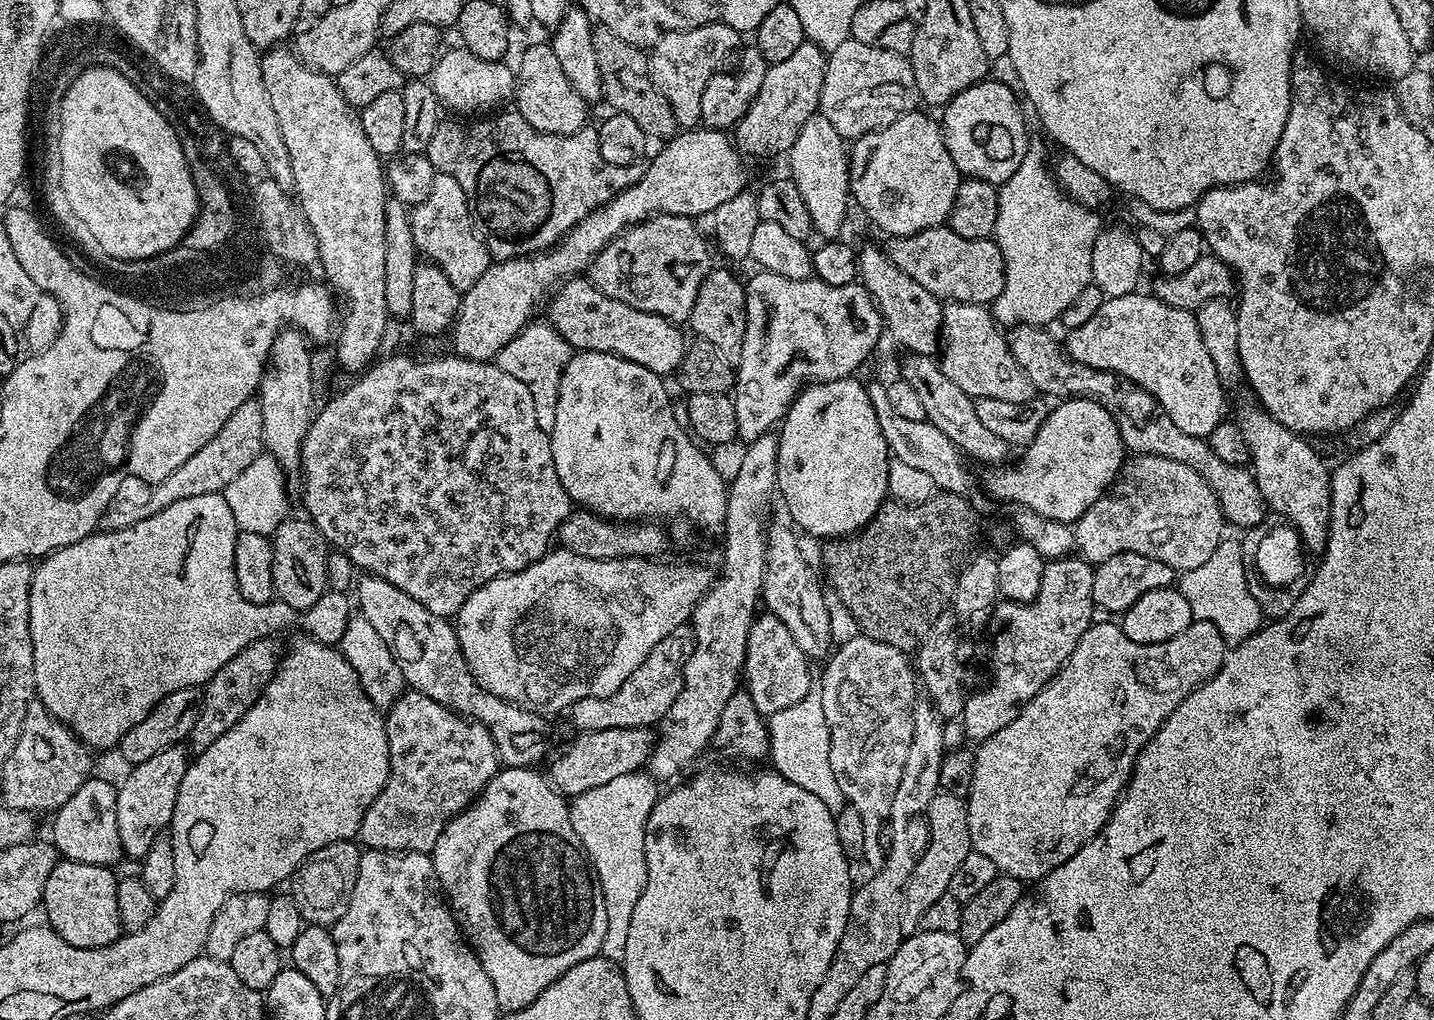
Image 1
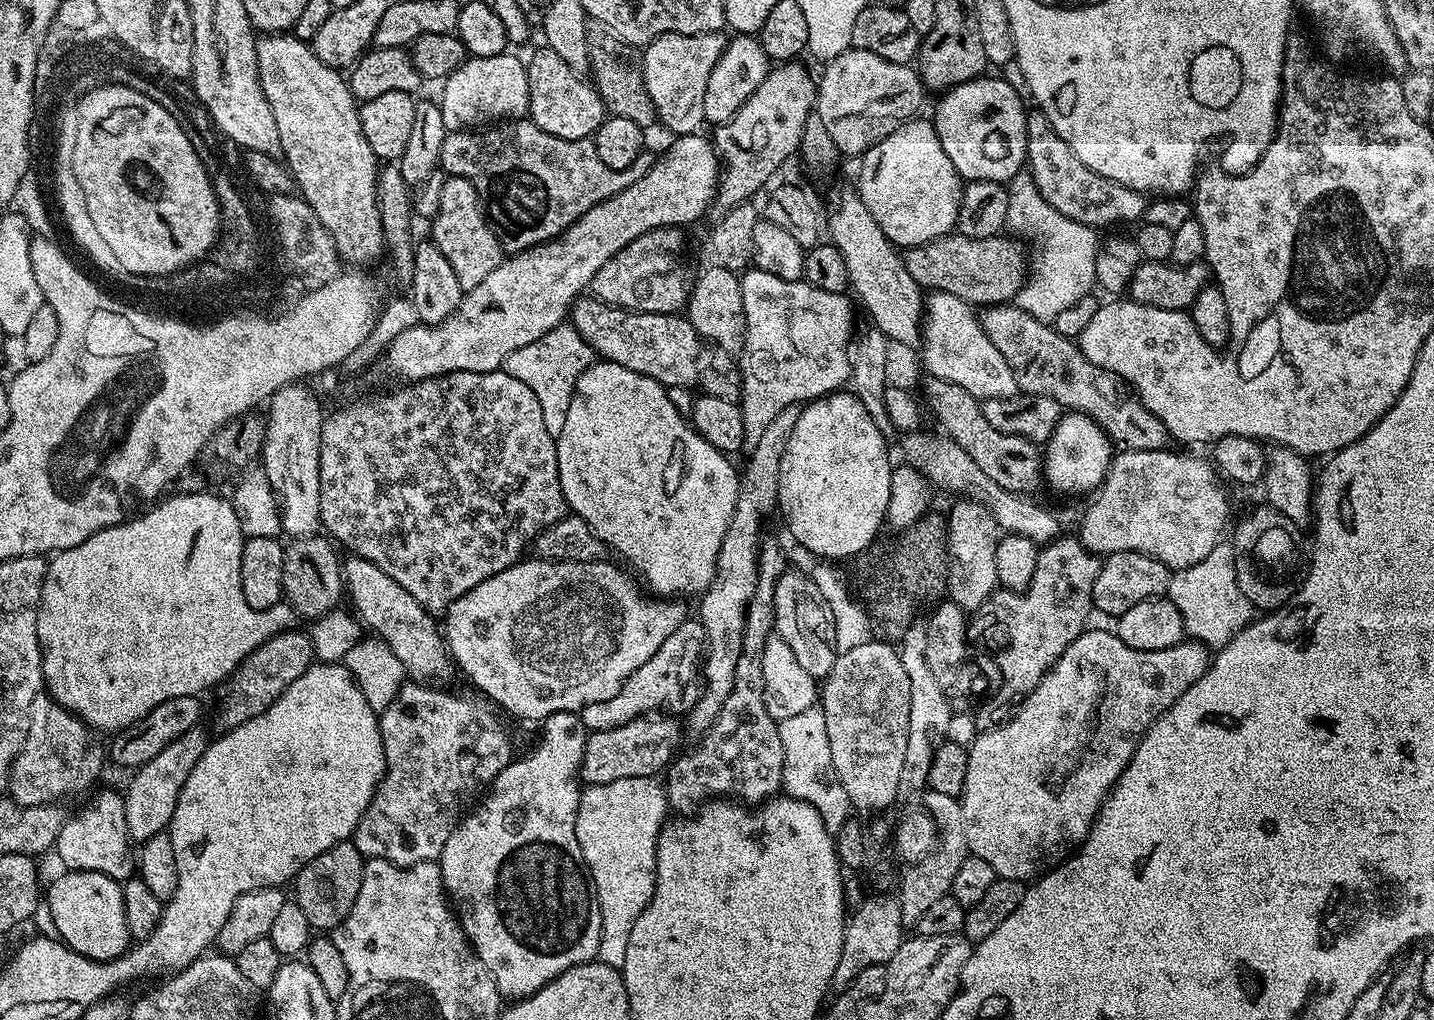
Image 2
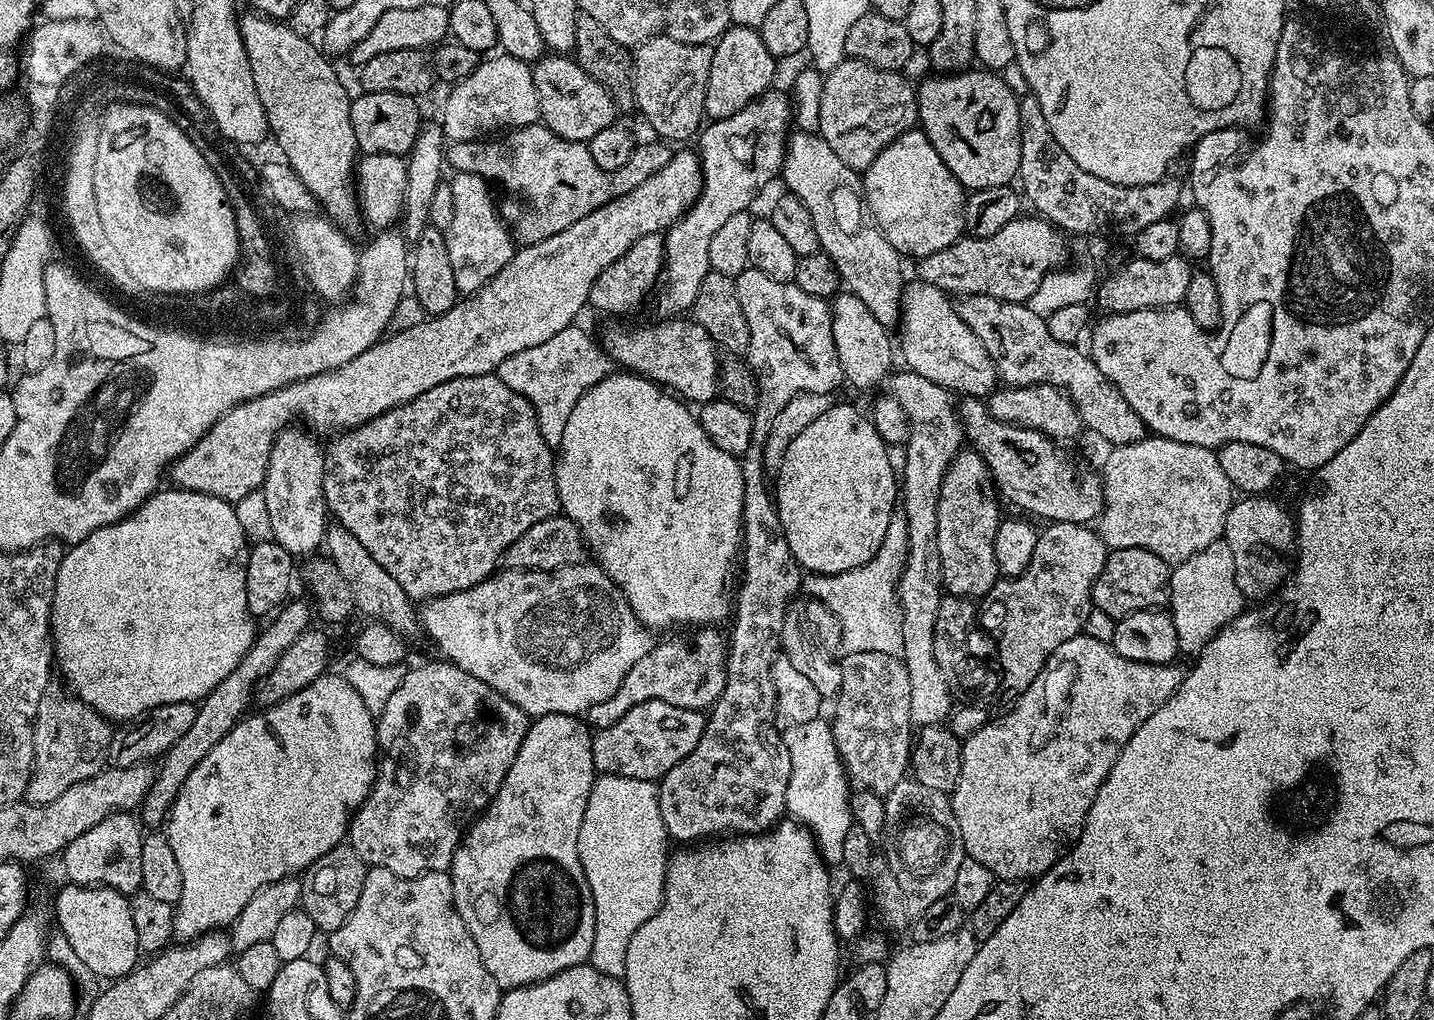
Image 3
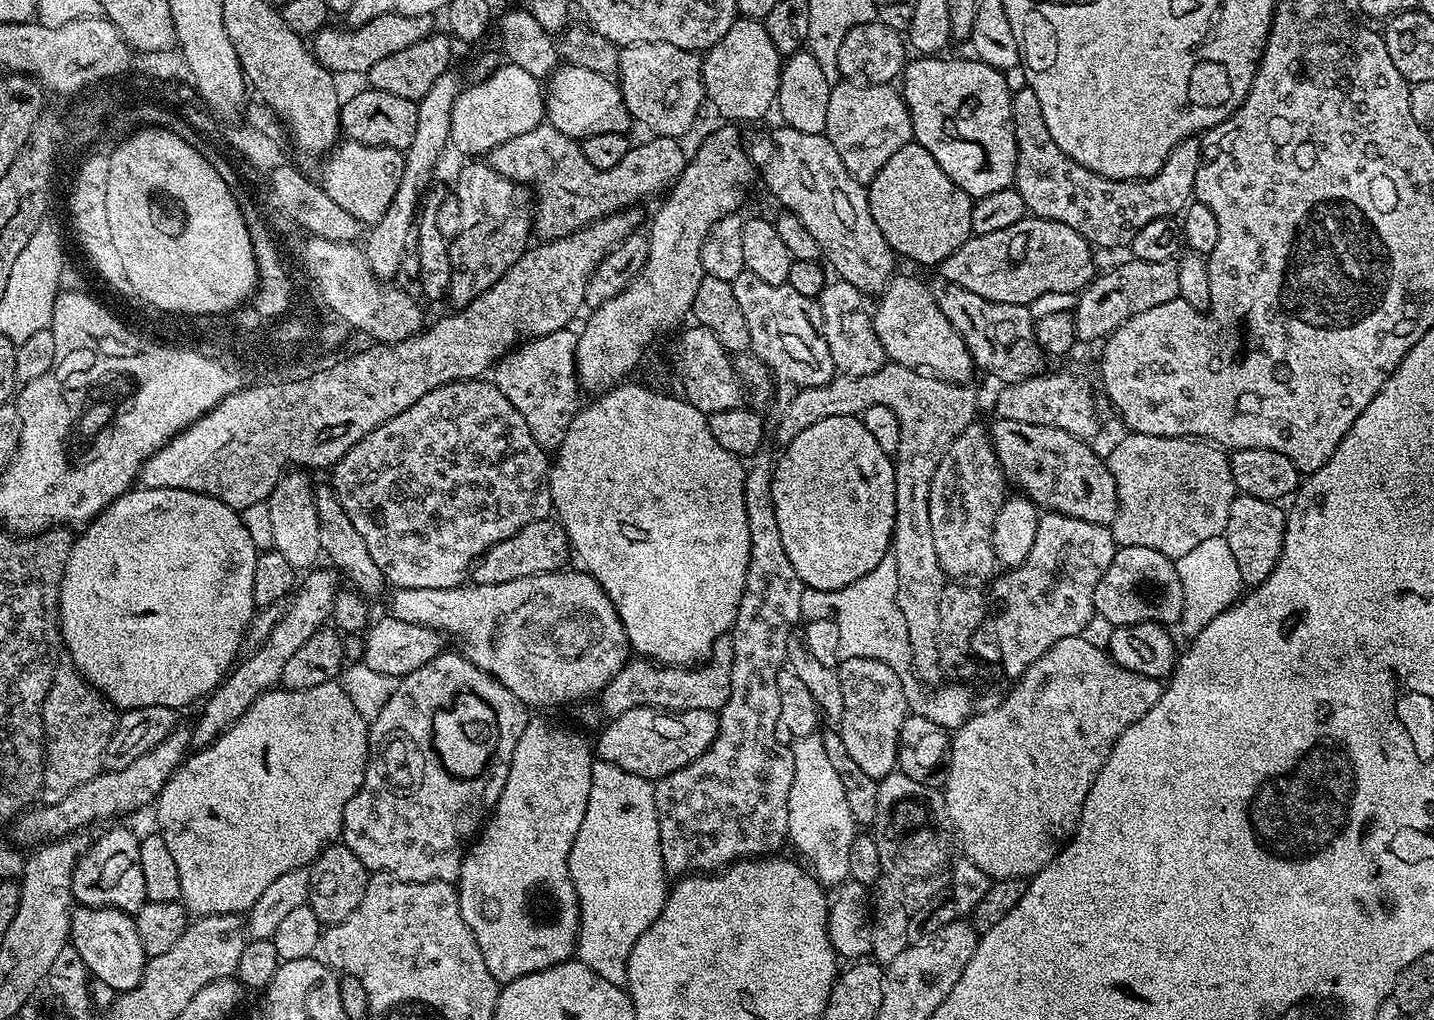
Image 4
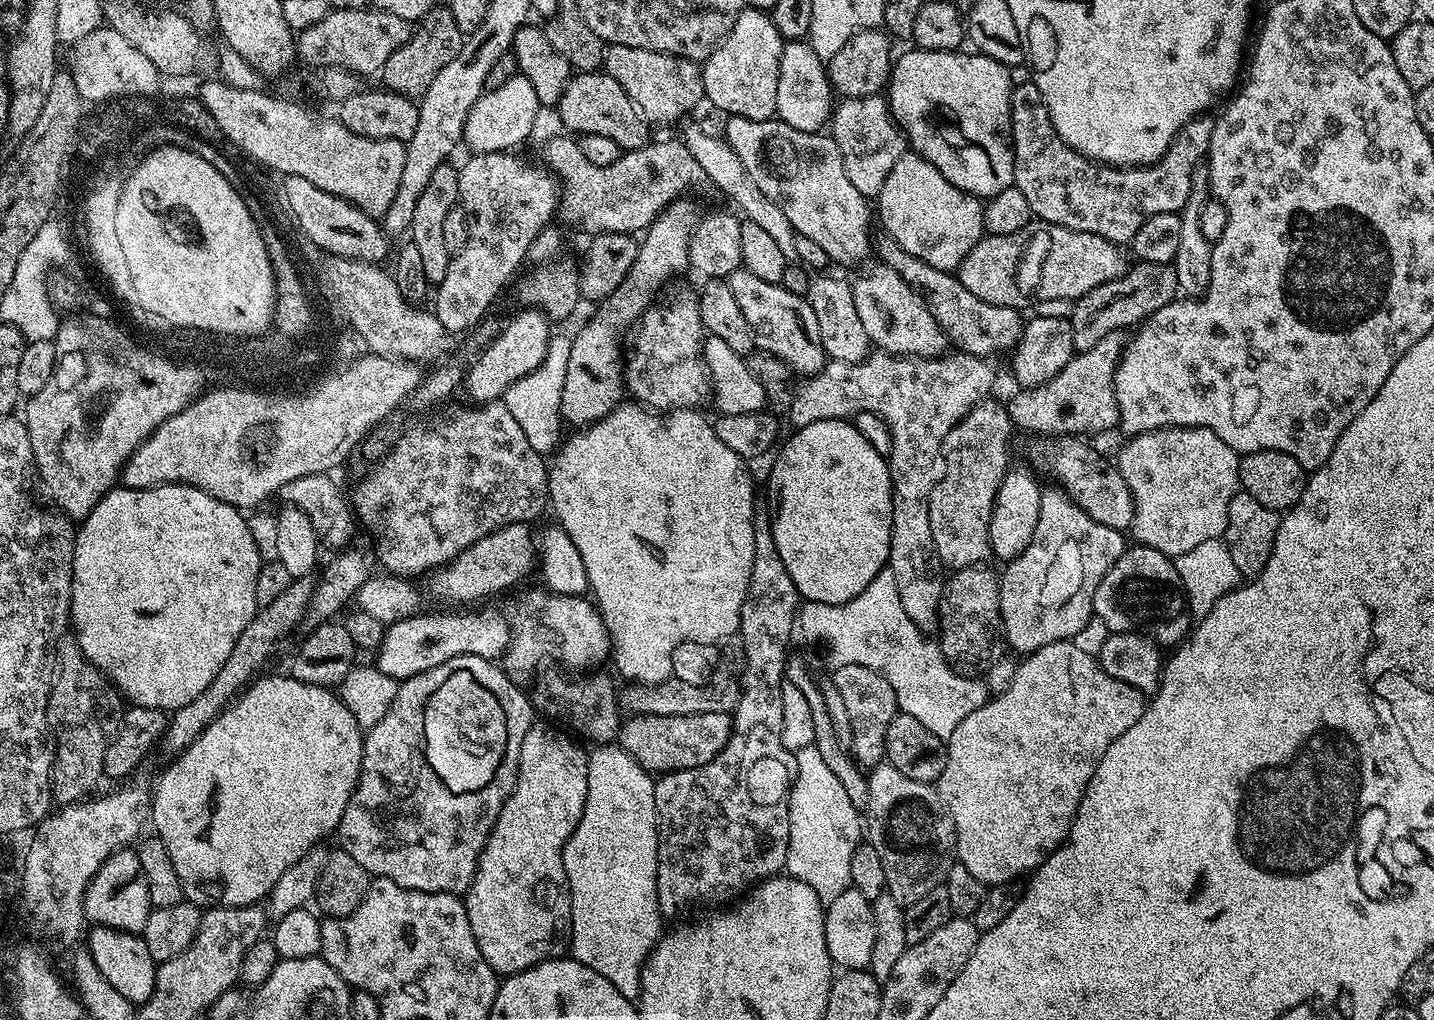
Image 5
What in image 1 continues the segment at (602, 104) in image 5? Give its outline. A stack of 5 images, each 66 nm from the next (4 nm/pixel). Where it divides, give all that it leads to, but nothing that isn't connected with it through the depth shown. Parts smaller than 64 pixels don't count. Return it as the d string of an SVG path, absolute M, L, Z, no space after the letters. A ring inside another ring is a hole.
M551 43L532 44L520 56L520 65L514 68L516 87L514 89L515 111L520 113L534 130L546 134L574 134L589 123L589 101L580 97L578 90L570 86L570 78L562 71L562 66L554 55Z

